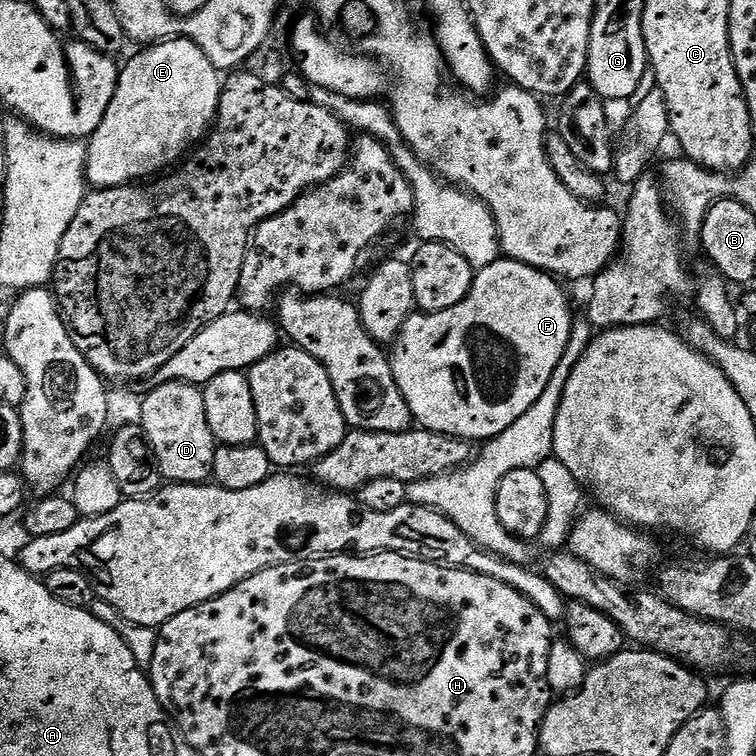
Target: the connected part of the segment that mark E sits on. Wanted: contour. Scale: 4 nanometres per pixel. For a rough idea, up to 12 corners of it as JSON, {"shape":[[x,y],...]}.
{"shape":[[183,38],[141,47],[87,141],[93,189],[207,137],[222,76]]}

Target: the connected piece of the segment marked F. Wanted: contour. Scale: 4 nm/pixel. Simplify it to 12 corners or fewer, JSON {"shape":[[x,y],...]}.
{"shape":[[497,258],[390,348],[421,429],[469,442],[550,386],[574,311]]}

